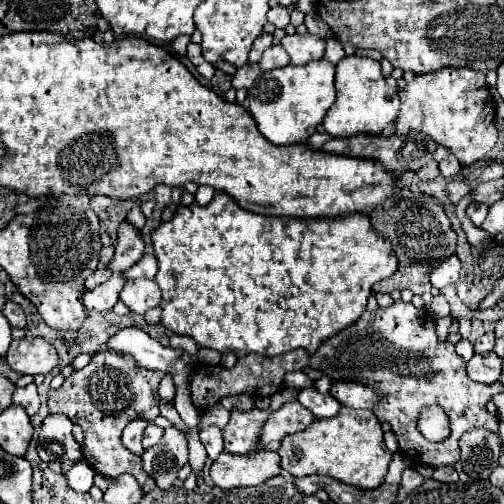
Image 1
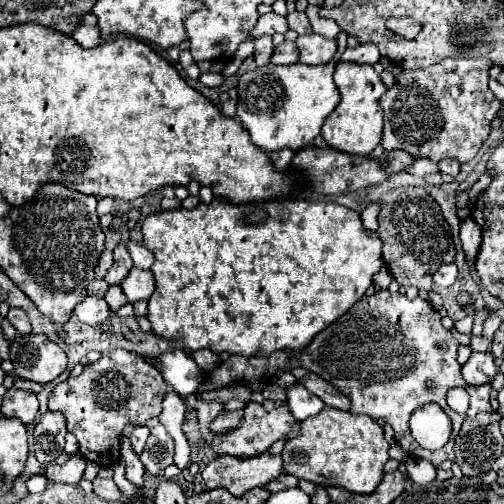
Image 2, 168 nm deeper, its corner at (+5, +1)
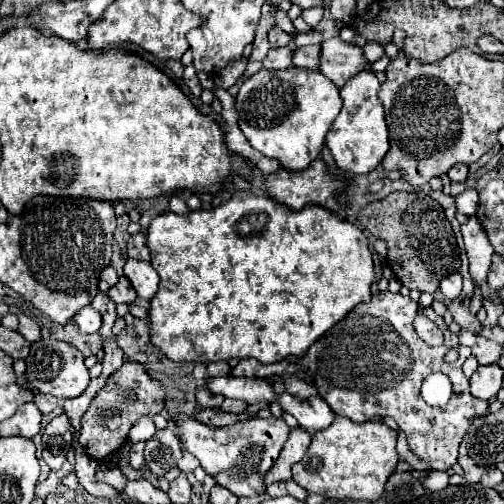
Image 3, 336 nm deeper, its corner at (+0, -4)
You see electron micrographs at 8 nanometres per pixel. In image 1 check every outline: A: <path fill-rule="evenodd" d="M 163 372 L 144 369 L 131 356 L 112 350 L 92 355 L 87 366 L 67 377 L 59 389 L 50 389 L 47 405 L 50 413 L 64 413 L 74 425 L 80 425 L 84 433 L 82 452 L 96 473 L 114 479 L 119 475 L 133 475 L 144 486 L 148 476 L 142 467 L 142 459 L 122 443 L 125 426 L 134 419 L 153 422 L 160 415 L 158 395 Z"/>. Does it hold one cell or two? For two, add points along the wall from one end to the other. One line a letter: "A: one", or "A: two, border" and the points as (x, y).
A: one

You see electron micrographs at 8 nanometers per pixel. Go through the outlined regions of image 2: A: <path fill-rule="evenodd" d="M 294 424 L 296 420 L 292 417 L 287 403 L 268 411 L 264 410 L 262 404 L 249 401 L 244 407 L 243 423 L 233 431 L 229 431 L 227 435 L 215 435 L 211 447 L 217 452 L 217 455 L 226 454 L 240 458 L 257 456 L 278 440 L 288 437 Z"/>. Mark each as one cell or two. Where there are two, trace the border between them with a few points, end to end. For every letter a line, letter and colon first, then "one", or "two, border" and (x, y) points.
A: one

